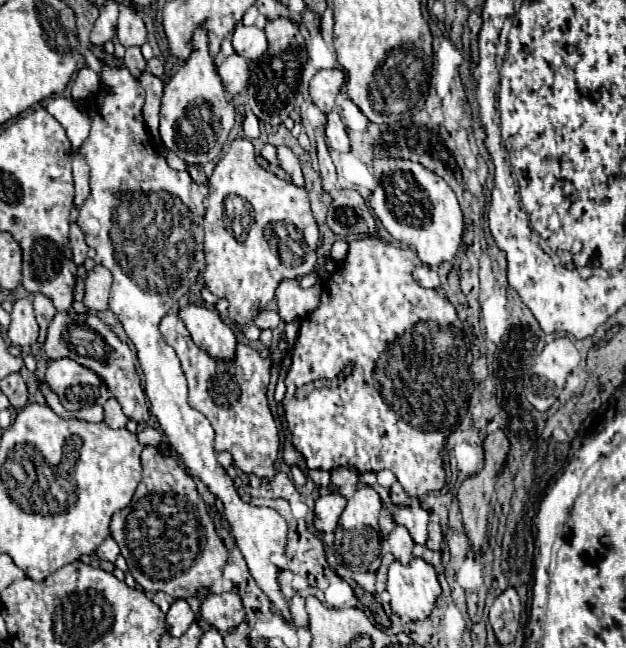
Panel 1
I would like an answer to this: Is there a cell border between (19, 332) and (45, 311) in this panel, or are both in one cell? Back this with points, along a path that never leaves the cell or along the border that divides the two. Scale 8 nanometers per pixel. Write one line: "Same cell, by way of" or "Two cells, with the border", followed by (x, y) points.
Two cells, with the border (32, 299), (36, 321), (39, 325), (38, 345)

